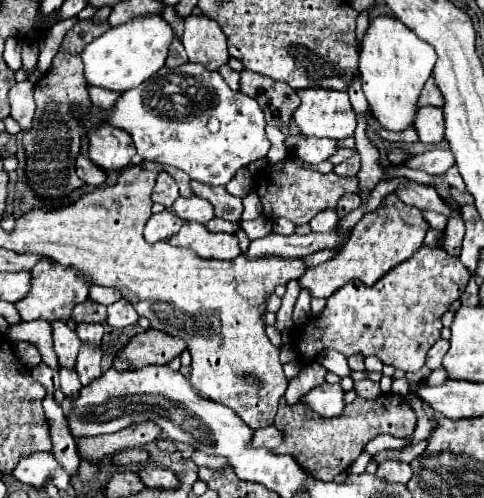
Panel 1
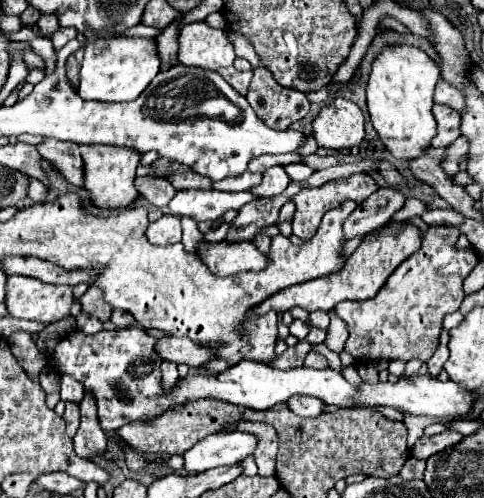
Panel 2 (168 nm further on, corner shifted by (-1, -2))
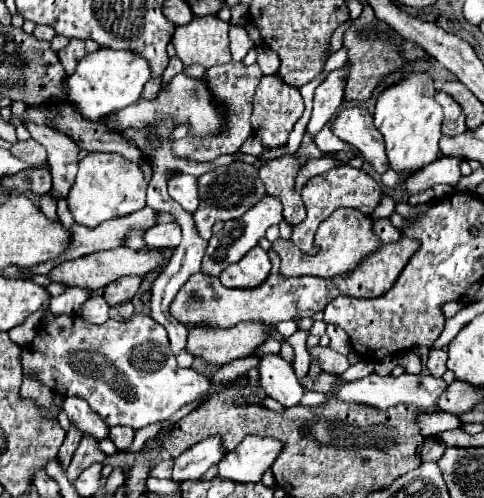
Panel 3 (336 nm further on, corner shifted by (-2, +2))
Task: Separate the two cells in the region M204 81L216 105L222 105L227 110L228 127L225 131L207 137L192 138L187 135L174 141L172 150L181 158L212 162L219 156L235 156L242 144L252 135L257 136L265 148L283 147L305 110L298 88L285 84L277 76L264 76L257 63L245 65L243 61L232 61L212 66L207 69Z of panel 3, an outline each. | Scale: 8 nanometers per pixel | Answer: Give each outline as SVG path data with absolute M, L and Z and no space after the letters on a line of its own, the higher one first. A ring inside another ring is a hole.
M232 61L208 68L204 77L205 84L216 105L222 105L227 110L228 127L225 131L207 135L207 137L192 138L187 135L181 140L174 141L172 147L174 154L196 162L212 162L223 155L235 156L247 138L253 135L250 124L252 101L261 77L263 77L263 71L257 63L245 65L243 61Z
M263 75L261 77L253 96L250 124L251 129L253 129L253 135L261 140L261 144L265 148L278 148L287 144L287 139L293 127L297 124L297 120L301 118L303 110L305 110L304 100L299 91L298 88L279 80L277 76Z

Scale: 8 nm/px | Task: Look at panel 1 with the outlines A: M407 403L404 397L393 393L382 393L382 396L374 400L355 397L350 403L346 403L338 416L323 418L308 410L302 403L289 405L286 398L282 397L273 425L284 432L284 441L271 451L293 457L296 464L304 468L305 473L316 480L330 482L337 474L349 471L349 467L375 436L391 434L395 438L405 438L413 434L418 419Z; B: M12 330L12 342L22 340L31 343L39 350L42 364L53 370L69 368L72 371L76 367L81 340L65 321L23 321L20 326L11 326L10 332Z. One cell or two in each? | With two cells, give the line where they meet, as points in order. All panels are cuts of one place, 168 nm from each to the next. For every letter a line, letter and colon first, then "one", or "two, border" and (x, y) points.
A: one
B: two, border (51, 322), (51, 339), (57, 364), (60, 367)

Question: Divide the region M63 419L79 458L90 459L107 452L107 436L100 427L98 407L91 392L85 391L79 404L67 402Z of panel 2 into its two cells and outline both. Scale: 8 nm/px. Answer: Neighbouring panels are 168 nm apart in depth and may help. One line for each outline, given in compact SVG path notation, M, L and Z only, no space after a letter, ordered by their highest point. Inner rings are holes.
M84 392L79 402L81 421L73 437L73 448L79 458L90 459L107 452L107 436L99 424L98 407L91 392Z
M67 402L63 419L66 423L66 432L68 433L68 436L73 438L81 421L81 410L79 408L79 404Z

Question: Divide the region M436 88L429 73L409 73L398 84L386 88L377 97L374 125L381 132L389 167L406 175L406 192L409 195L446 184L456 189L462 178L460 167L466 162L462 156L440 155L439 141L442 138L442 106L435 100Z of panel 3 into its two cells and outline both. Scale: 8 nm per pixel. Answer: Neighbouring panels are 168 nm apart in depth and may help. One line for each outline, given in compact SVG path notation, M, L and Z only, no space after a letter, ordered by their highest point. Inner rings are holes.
M409 73L398 84L386 88L376 99L372 115L375 127L384 139L389 167L395 172L404 172L407 179L441 157L439 141L444 112L435 100L435 93L429 73Z
M462 156L439 157L406 180L406 192L412 195L432 189L438 184L456 189L459 179L462 178L460 167L464 162L466 158Z

